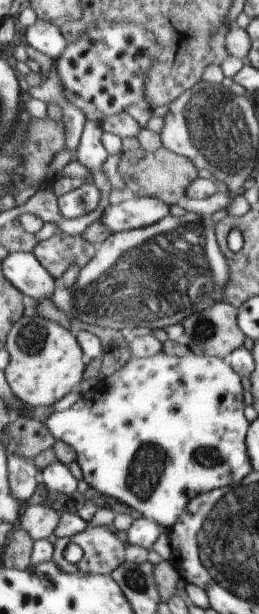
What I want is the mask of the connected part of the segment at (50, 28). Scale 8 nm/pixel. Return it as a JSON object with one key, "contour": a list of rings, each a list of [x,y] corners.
{"contour":[[[37,19],[25,30],[25,43],[34,49],[48,55],[52,59],[62,57],[69,45],[68,39],[64,37],[61,27],[46,20]]]}

